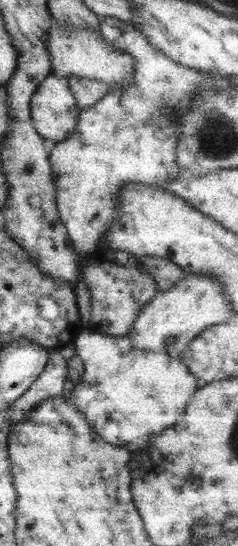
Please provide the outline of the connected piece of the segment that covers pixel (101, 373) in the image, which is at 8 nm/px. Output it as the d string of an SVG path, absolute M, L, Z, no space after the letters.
M84 326L72 342L84 364L84 375L82 381L74 384L73 391L65 392L64 396L70 398L80 412L84 412L84 416L96 428L100 437L112 445L125 446L130 442L139 443L161 434L184 415L186 405L194 392L199 389L196 376L179 357L171 356L164 351L150 352L136 349L136 345L132 345L132 339L128 335L102 335Z

